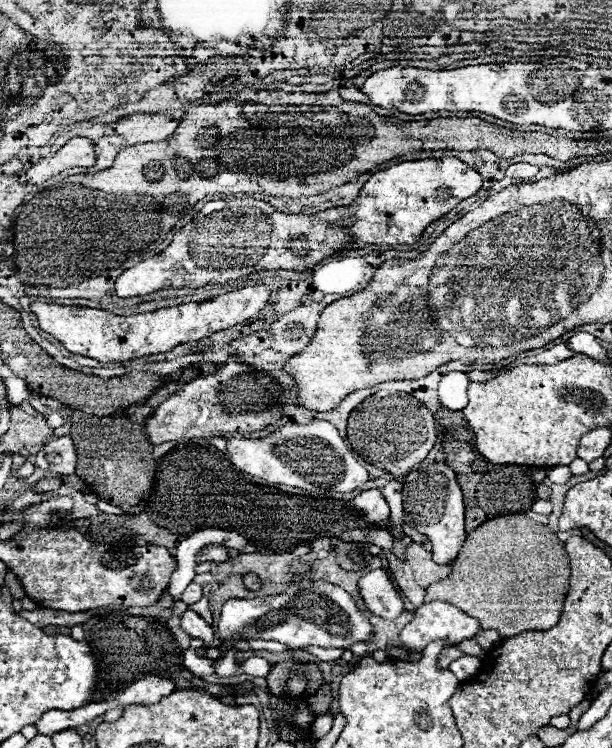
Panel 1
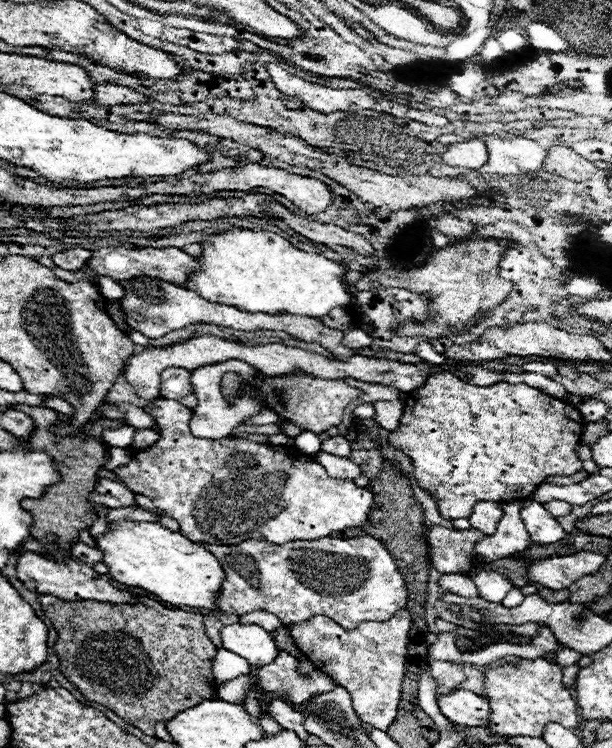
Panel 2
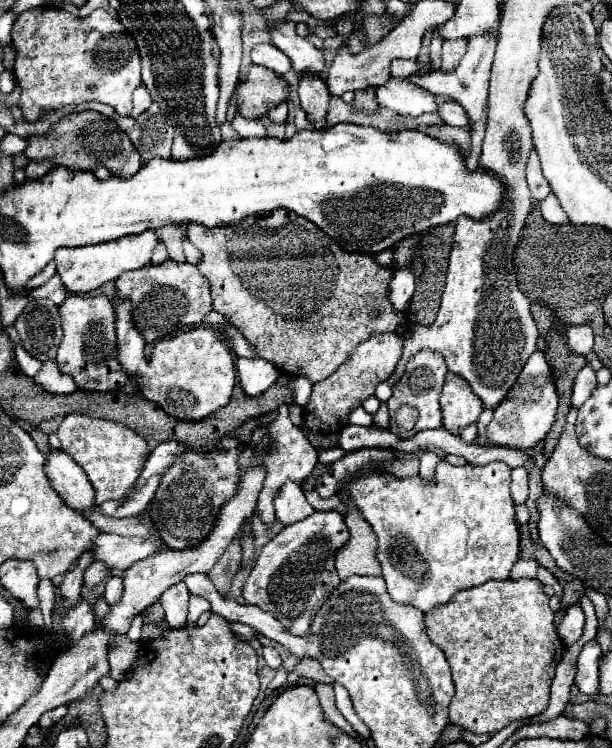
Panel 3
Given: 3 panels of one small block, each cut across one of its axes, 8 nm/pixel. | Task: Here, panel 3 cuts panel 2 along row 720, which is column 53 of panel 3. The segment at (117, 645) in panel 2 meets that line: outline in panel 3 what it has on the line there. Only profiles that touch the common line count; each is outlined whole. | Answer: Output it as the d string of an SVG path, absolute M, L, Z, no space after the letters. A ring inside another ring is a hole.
M90 110L62 118L46 136L28 138L24 154L34 162L52 158L54 166L66 166L70 170L94 170L96 166L106 166L116 176L130 176L142 166L140 154L132 146L128 134L120 130L114 120Z

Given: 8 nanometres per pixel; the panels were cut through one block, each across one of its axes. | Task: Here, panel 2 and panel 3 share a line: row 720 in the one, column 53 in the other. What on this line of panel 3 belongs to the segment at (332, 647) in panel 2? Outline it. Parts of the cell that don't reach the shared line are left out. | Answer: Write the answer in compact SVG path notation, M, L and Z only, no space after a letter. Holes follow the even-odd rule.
M46 362L40 370L40 374L34 378L46 392L50 394L70 394L76 390L76 384L72 378L68 378L66 374L62 374L58 370L58 366L54 366L56 362Z

